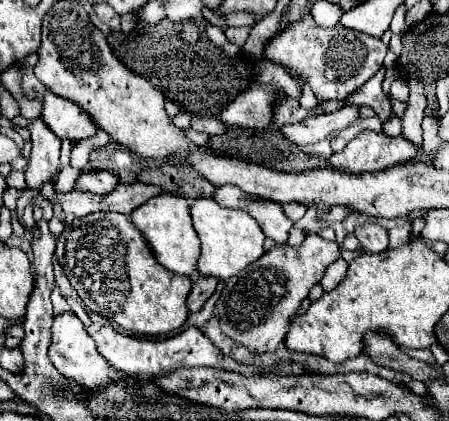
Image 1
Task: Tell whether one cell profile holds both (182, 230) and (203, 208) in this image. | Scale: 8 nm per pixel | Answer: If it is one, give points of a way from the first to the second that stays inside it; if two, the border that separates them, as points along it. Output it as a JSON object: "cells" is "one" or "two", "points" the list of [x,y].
{"cells":"two","points":[[191,202],[190,215],[192,218],[192,225],[200,240],[200,254],[197,260],[196,274]]}

